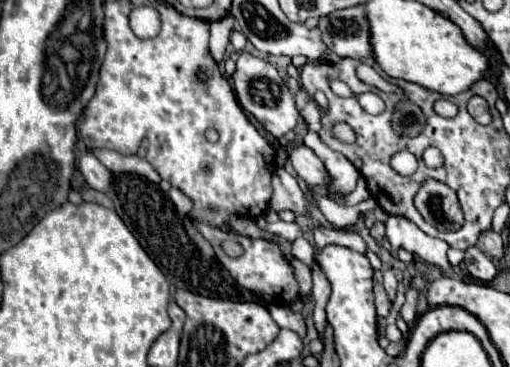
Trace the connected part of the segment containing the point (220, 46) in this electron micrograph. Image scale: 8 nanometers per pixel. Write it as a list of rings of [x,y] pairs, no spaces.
[[[226,16],[226,18],[210,24],[210,54],[216,62],[222,62],[224,58],[224,52],[230,42],[232,24],[234,24],[232,16]]]

